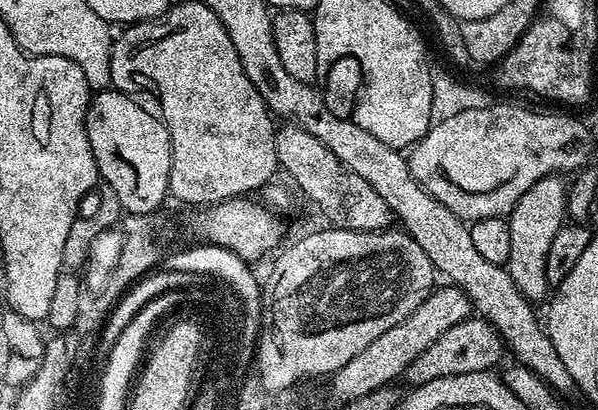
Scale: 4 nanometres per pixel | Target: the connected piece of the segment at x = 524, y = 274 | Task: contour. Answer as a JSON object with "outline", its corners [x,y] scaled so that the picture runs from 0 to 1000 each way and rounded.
{"outline":[[[933,427],[908,432],[891,449],[876,478],[871,478],[848,527],[853,546],[853,602],[846,654],[876,727],[895,741],[910,724],[910,732],[916,724],[921,700],[911,663],[913,627],[918,620],[920,598],[925,595],[926,576],[945,546],[948,527],[948,459],[936,439]]]}

